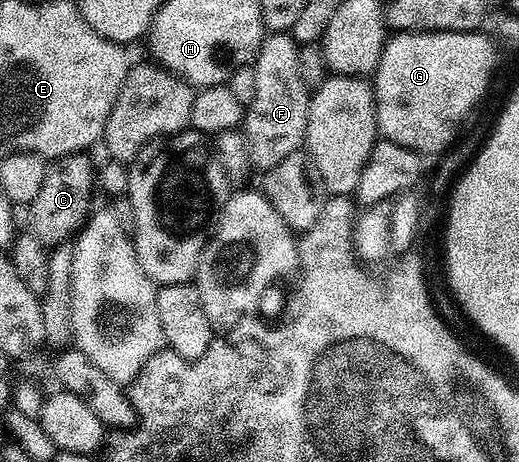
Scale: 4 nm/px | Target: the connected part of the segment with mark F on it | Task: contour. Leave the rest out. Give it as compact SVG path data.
M270 32L263 37L258 57L252 63L256 76L255 96L245 107L240 129L246 136L250 164L255 171L271 170L284 156L303 149L311 91L300 76L298 48L289 33Z

